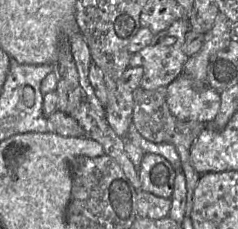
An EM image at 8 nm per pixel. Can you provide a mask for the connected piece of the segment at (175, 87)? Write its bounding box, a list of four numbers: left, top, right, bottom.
[166,73,220,122]

